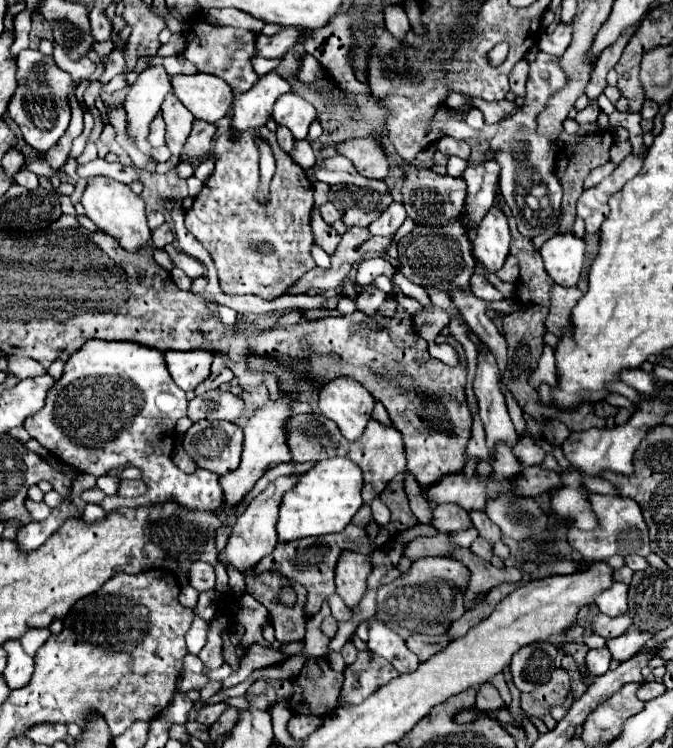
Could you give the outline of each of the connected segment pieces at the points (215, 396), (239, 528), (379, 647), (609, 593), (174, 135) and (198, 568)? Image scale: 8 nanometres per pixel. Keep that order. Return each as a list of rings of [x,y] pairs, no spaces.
[[[221,389],[207,391],[205,395],[191,399],[189,409],[187,409],[187,417],[193,423],[199,419],[239,421],[241,413],[243,413],[243,401],[237,395],[231,395]]]
[[[301,473],[295,475],[283,475],[277,477],[275,481],[269,483],[269,487],[265,491],[261,491],[245,509],[243,515],[239,515],[233,533],[227,541],[225,553],[219,555],[219,561],[223,565],[233,565],[239,571],[247,571],[249,567],[255,567],[257,561],[261,561],[265,555],[269,555],[273,551],[273,547],[277,545],[277,515],[279,515],[279,507],[281,507],[281,499],[285,495],[285,491],[291,491],[297,485],[297,479],[301,479]]]
[[[371,619],[367,645],[371,653],[385,657],[399,673],[411,673],[419,665],[417,655],[413,655],[407,649],[405,641],[395,631],[391,631],[387,625],[379,623],[377,619]]]
[[[613,583],[609,589],[605,589],[601,595],[597,595],[595,605],[603,615],[617,617],[627,611],[627,585],[625,583]]]
[[[173,93],[165,95],[165,101],[161,105],[161,115],[167,125],[167,135],[165,135],[167,147],[173,155],[179,155],[181,147],[185,145],[191,133],[193,115],[187,107],[183,107],[183,103],[179,103],[179,99]]]
[[[203,561],[191,563],[189,585],[191,585],[193,589],[197,589],[199,593],[201,593],[201,591],[215,589],[215,571],[213,571],[213,565],[203,563]]]

